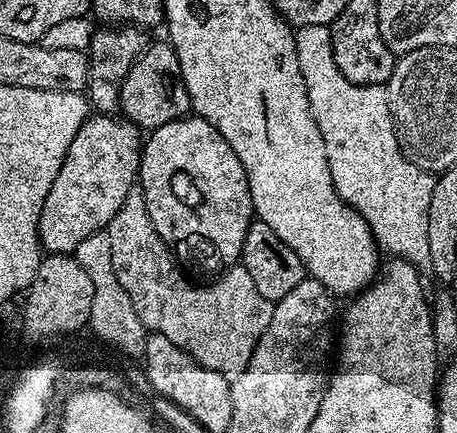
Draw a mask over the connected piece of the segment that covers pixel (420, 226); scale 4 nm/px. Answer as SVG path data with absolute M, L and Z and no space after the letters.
M307 24L306 26L296 27L293 39L295 40L295 52L299 56L299 72L303 72L303 84L307 88L307 100L309 107L313 113L315 124L319 128L319 132L323 136L323 144L325 151L329 157L329 171L333 177L333 187L337 189L338 194L345 199L346 203L352 204L363 215L366 222L378 235L385 237L385 242L394 250L395 253L401 254L408 261L417 267L418 271L425 272L433 265L431 260L431 252L429 251L427 236L427 214L431 208L431 192L435 181L434 175L428 170L419 168L411 160L405 158L405 154L401 150L401 145L397 139L397 126L393 122L393 113L389 107L389 91L384 85L380 86L360 86L351 80L347 80L347 76L343 76L343 72L339 72L339 64L335 64L335 52L331 48L331 32L329 27L320 26L319 24Z

